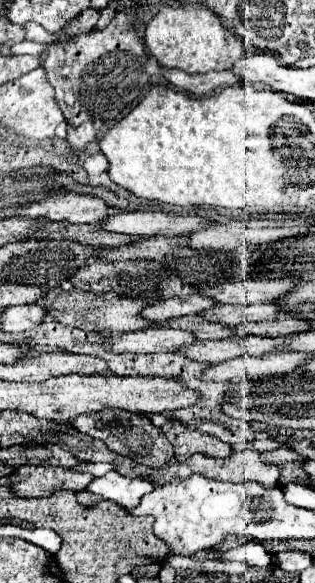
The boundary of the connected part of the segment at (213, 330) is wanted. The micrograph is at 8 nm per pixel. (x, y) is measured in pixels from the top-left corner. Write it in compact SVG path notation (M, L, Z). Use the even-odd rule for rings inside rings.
M186 315L180 319L172 319L170 327L192 331L198 339L222 339L222 337L232 337L232 333L234 333L232 327L208 323L206 317L202 317L202 315Z

